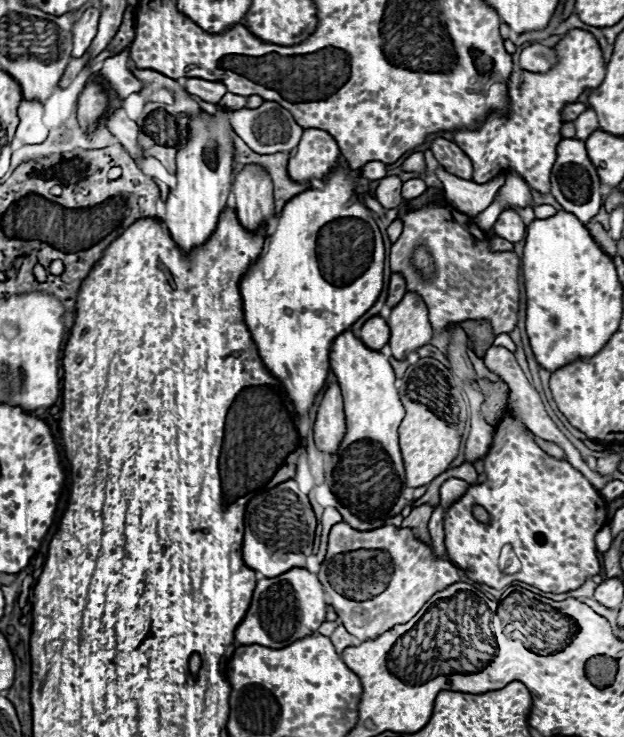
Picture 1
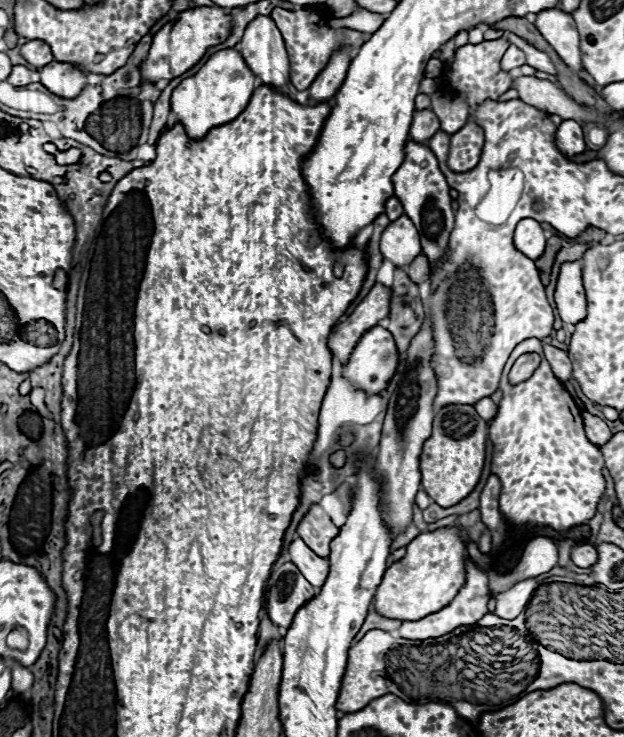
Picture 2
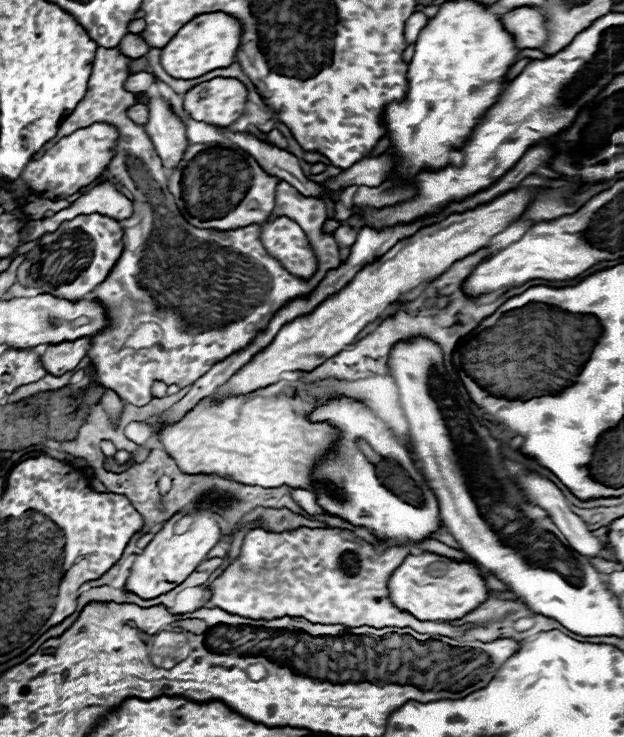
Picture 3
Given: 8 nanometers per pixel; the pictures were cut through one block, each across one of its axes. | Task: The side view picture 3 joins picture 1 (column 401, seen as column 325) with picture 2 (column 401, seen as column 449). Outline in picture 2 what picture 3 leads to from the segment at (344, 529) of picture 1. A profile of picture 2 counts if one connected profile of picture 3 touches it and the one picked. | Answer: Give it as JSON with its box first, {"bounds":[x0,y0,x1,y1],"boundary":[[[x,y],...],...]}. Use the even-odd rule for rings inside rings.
{"bounds":[398,556,490,640],"boundary":[[[466,556],[466,562],[464,562],[464,568],[466,568],[466,582],[464,586],[458,590],[458,594],[454,596],[454,600],[444,606],[442,610],[438,612],[432,612],[416,622],[402,622],[402,626],[398,628],[400,636],[402,638],[408,638],[408,640],[424,640],[424,638],[436,638],[436,636],[444,636],[448,632],[452,632],[454,628],[458,626],[470,626],[470,624],[476,624],[484,614],[488,614],[488,600],[490,600],[490,588],[488,588],[488,574],[484,570],[480,570],[468,556]]]}

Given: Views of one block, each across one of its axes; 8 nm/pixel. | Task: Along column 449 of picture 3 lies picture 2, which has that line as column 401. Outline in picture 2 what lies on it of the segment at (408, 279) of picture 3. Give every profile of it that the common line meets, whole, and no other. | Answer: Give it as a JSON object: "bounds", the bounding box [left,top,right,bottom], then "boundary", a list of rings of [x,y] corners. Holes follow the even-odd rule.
{"bounds":[380,216,420,268],"boundary":[[[400,216],[400,220],[388,224],[380,238],[380,252],[398,268],[410,266],[420,254],[420,236],[408,216]]]}

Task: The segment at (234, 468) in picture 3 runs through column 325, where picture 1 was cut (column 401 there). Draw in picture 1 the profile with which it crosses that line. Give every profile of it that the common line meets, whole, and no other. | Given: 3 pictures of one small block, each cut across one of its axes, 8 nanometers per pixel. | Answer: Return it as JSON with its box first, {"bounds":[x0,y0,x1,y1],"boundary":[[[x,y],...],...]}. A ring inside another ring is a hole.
{"bounds":[398,396,460,488],"boundary":[[[408,396],[402,398],[402,404],[406,408],[406,416],[398,428],[398,436],[400,436],[400,450],[406,468],[406,486],[420,488],[430,484],[436,476],[448,470],[450,462],[458,456],[460,434],[444,420],[440,420],[434,412],[430,412],[424,404],[418,404],[416,408],[416,402],[412,402]]]}

